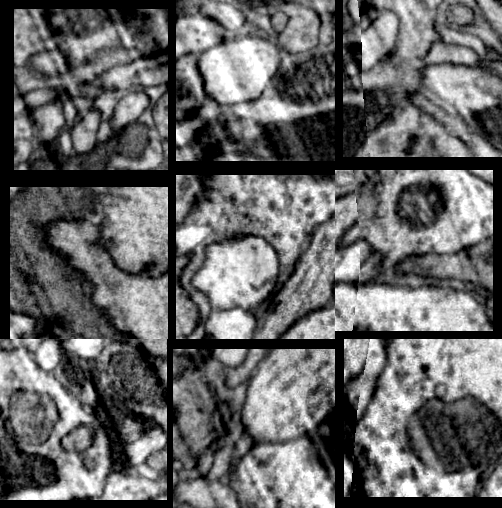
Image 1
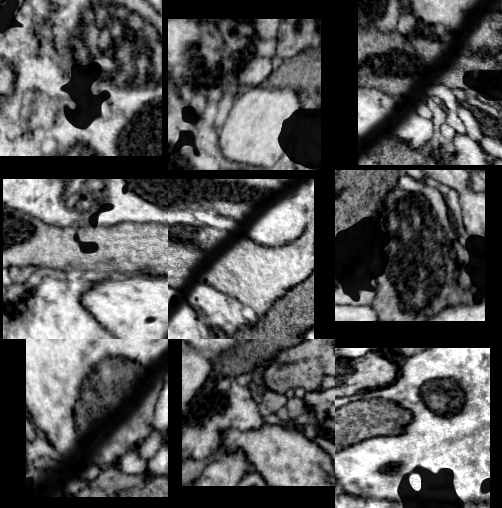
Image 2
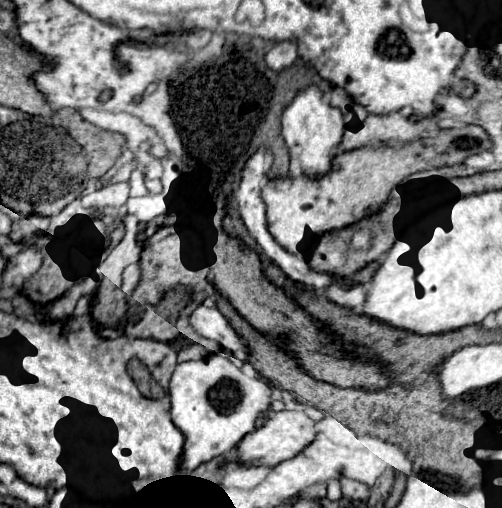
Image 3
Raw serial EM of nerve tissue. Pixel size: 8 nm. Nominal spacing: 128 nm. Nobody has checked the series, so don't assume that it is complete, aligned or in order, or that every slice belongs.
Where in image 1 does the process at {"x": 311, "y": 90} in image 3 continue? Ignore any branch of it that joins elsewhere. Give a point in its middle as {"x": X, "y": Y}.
{"x": 234, "y": 72}

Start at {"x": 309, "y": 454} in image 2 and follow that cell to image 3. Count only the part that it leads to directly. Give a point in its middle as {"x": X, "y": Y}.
{"x": 290, "y": 430}

